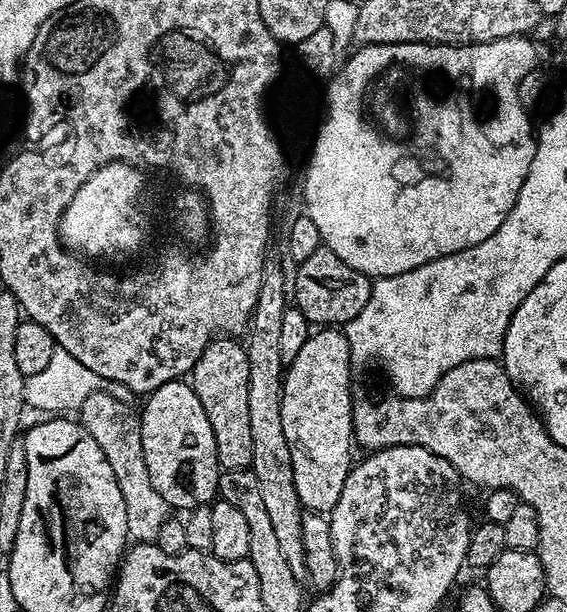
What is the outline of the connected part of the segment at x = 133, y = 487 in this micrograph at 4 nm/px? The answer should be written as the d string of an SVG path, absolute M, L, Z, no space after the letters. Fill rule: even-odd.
M99 389L87 397L79 409L79 421L85 431L95 438L95 444L103 448L107 464L111 464L111 469L115 472L115 484L119 484L119 492L123 492L125 527L130 539L137 544L153 544L159 536L159 528L170 517L171 508L163 496L155 492L155 484L151 484L151 475L147 473L138 411L133 411L123 399L105 393L104 389Z

